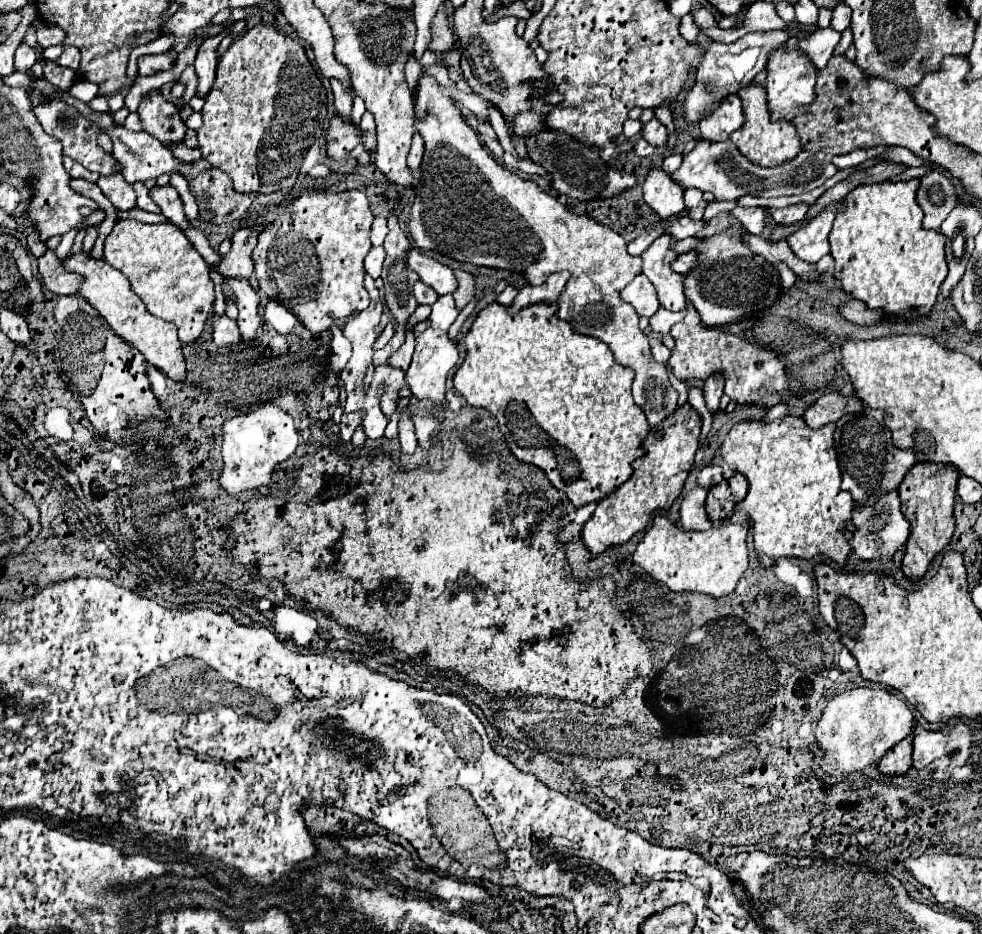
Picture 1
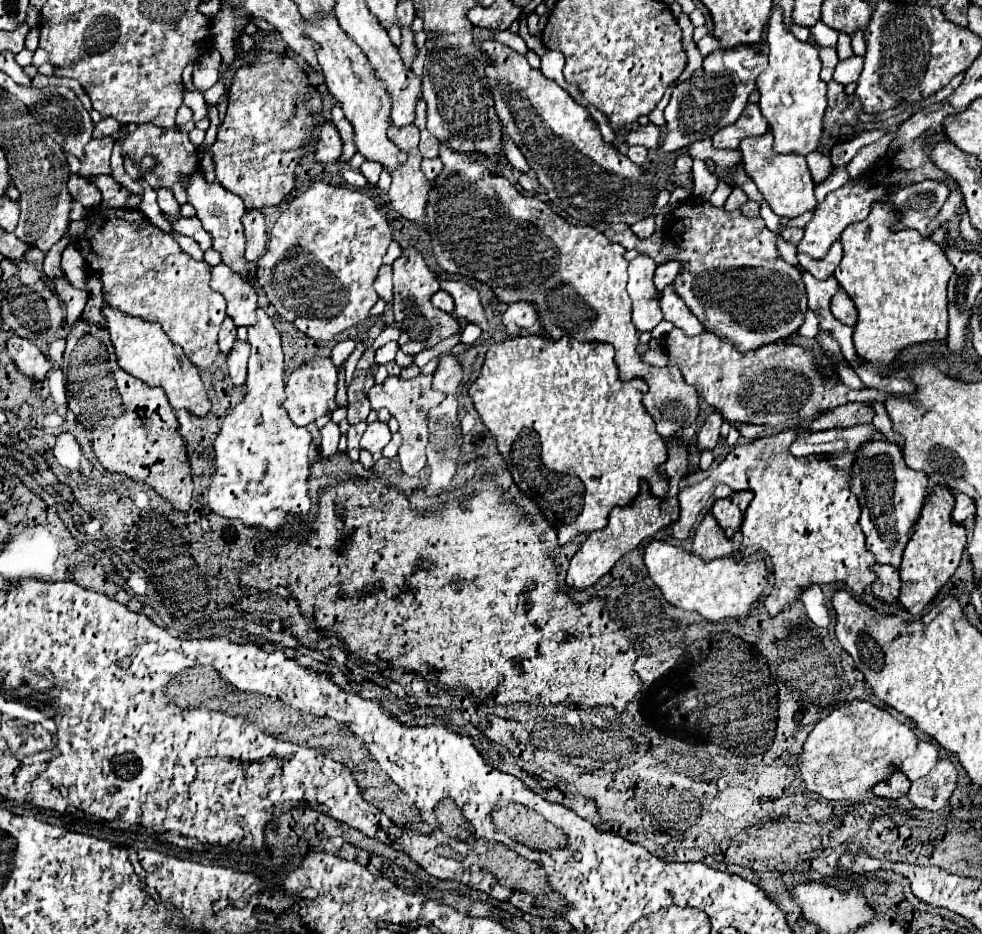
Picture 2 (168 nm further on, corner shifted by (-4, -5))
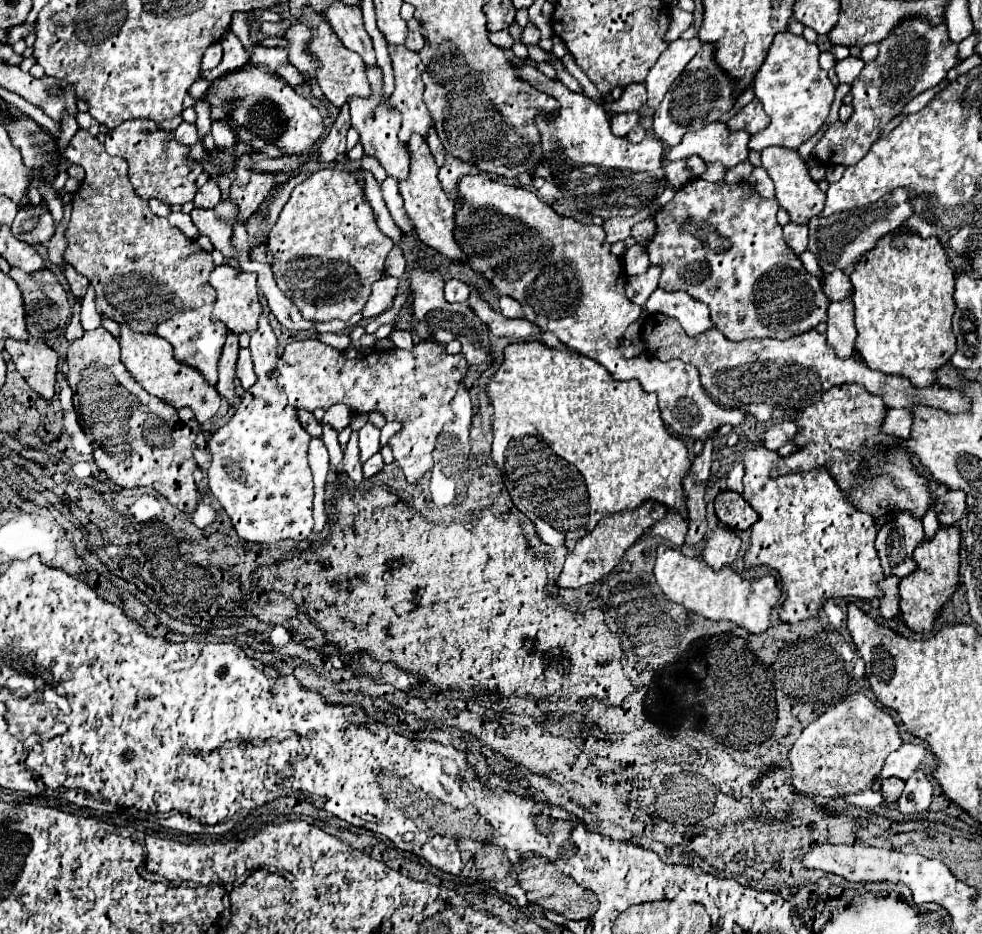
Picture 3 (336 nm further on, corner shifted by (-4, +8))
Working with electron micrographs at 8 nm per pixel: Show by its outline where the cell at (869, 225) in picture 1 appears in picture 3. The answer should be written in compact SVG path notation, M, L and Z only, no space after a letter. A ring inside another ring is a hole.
M910 233L882 237L870 253L862 255L850 275L854 285L856 305L856 349L868 367L878 367L890 375L908 377L914 387L936 385L936 371L950 361L956 351L956 337L952 333L954 315L954 271L938 237L922 239Z

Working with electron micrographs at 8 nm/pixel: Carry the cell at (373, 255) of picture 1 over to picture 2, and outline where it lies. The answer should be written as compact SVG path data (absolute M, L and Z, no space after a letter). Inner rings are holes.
M388 264L380 266L378 278L374 282L374 288L376 288L376 292L378 292L380 298L384 298L386 302L390 302L390 298L392 298L392 268Z

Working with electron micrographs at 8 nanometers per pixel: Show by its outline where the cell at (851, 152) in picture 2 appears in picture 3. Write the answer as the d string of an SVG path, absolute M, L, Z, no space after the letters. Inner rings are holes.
M942 81L942 83L936 85L934 89L928 89L926 93L920 93L914 101L910 101L910 105L906 105L906 111L902 111L902 113L916 113L918 109L924 109L924 107L938 95L938 91L942 91L948 83L950 83L950 81Z

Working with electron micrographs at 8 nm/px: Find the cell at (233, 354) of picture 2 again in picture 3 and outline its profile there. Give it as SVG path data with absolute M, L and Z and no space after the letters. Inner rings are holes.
M240 349L240 357L238 357L238 363L236 363L236 377L240 379L240 385L244 389L250 389L256 383L256 373L252 369L250 349Z

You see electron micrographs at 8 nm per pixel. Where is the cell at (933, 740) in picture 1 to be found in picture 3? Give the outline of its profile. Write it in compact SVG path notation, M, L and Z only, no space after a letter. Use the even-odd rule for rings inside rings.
M904 743L900 745L884 763L882 773L878 773L878 779L884 777L896 777L902 781L908 781L908 777L914 773L914 769L918 769L920 761L924 759L926 749L922 745L916 743Z

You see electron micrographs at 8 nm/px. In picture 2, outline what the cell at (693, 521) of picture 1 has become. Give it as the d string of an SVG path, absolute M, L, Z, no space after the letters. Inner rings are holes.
M710 512L704 514L702 522L694 530L692 552L700 554L702 558L718 558L718 556L726 556L734 552L732 542L724 536L724 532L720 530L720 526L716 524Z

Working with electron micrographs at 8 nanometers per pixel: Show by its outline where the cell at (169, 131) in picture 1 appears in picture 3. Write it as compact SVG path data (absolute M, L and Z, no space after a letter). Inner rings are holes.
M126 121L118 129L112 129L106 135L106 153L126 159L128 175L142 199L158 199L168 205L184 205L194 199L198 187L194 185L198 175L202 173L202 165L190 161L188 147L174 141L172 133L160 131L154 121Z

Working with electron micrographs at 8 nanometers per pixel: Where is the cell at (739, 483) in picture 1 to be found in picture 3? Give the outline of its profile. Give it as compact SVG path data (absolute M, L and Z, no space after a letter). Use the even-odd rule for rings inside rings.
M724 491L716 497L714 505L720 523L732 531L744 531L758 521L758 513L744 501L740 493Z

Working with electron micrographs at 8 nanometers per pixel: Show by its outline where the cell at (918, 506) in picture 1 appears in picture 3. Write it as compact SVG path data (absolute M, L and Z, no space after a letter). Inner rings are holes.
M940 527L936 537L932 541L924 541L918 549L916 549L916 555L914 559L918 561L918 569L910 575L910 577L904 577L902 583L900 583L900 611L902 611L902 619L906 623L908 629L912 629L914 633L928 633L932 631L934 627L934 621L940 613L940 609L952 599L956 587L958 587L958 569L960 569L960 531L958 527Z

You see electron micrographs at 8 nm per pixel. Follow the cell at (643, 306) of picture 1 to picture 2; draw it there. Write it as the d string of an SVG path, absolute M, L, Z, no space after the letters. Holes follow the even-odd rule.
M638 254L628 268L630 272L628 294L632 298L632 320L638 332L652 330L662 320L660 292L652 282L654 270L656 262L644 254Z

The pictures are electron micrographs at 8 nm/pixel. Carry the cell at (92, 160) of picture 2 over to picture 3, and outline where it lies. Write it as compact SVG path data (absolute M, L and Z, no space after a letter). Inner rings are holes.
M80 129L72 137L66 159L82 165L86 177L72 197L64 261L90 279L96 291L96 309L102 315L126 323L136 333L164 337L174 347L176 361L200 371L214 387L228 329L210 319L214 307L214 287L208 283L214 271L212 255L172 227L168 219L156 217L148 203L134 193L126 161L110 157L88 131Z

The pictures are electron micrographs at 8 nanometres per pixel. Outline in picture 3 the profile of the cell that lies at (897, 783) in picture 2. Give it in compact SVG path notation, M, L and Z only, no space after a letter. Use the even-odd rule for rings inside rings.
M896 777L882 779L872 785L872 791L878 791L886 803L896 803L902 795L902 789L904 789L904 781L896 779Z

